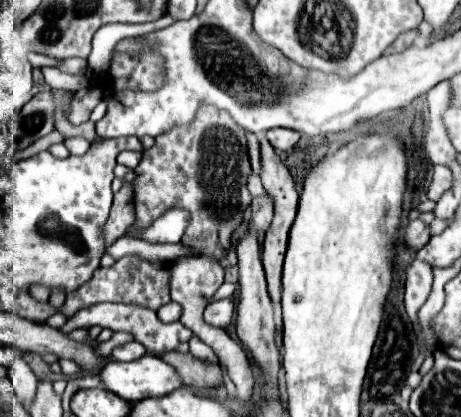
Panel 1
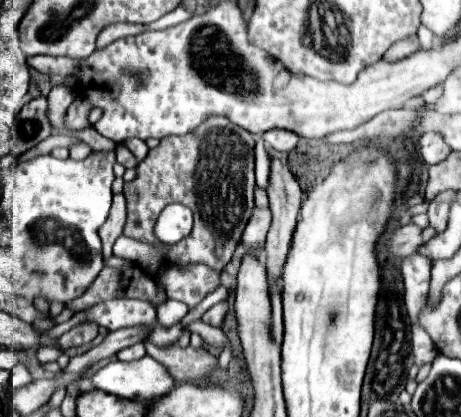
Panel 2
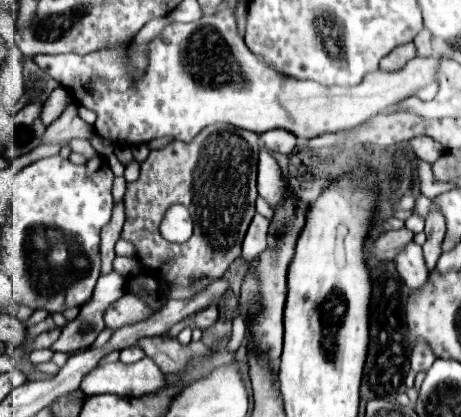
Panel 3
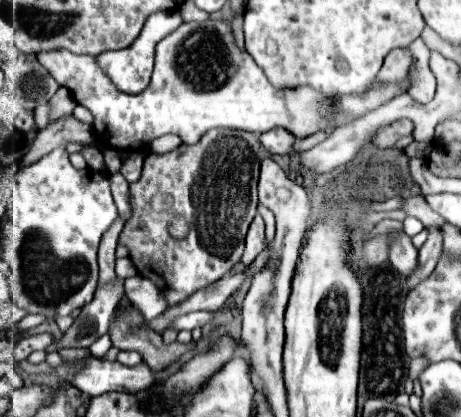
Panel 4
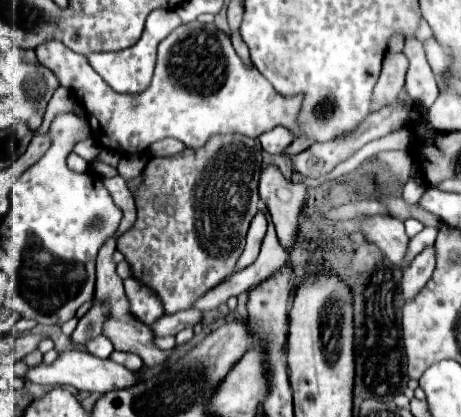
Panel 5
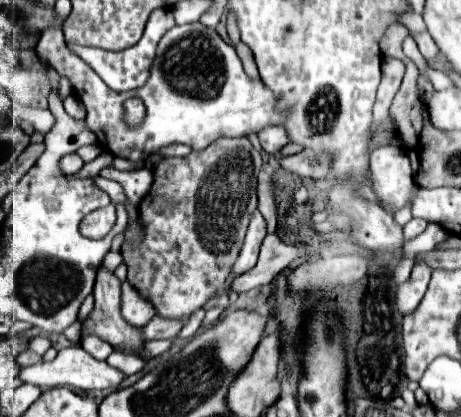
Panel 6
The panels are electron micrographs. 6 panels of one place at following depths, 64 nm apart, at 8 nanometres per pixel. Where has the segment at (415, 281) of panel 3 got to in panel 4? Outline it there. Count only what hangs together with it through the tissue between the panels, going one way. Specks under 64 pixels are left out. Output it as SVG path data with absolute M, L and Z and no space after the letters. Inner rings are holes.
M402 234L390 248L390 262L392 266L406 278L412 276L412 272L418 266L418 248L410 242L406 234Z

